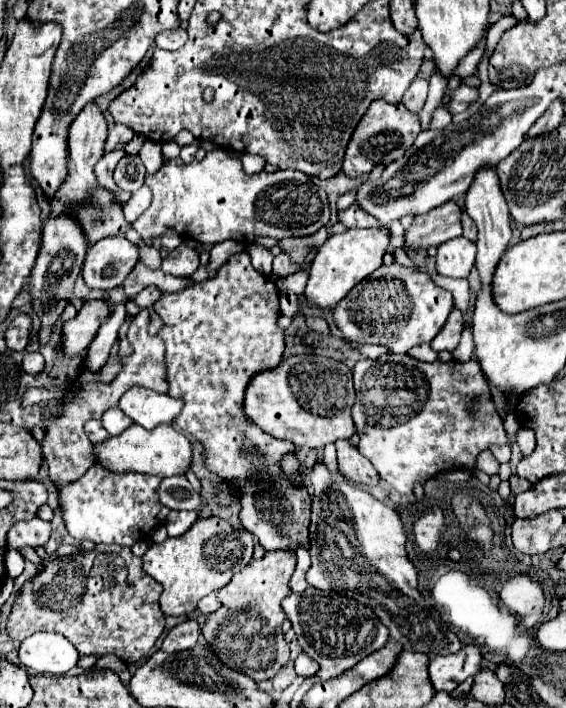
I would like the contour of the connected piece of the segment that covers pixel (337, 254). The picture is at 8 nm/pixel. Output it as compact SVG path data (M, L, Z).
M347 229L341 235L331 235L317 251L309 265L309 281L305 287L305 303L315 309L335 309L341 299L379 265L389 247L389 231L383 229Z

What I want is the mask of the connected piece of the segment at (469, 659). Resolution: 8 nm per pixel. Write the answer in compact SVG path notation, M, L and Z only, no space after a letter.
M465 645L461 653L453 657L435 657L429 663L429 677L435 691L455 691L467 677L477 675L481 665L481 649L477 645Z

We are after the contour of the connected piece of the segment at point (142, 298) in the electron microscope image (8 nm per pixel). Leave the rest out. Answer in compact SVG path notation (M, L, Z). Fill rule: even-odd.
M147 287L147 289L143 289L133 301L141 307L141 309L153 309L155 307L155 303L159 301L159 291L155 289L155 287Z

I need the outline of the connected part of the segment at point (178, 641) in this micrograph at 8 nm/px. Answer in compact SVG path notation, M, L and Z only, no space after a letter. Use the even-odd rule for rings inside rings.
M187 619L167 633L167 637L163 639L161 651L165 653L185 651L197 643L197 637L199 637L199 623L195 619Z

